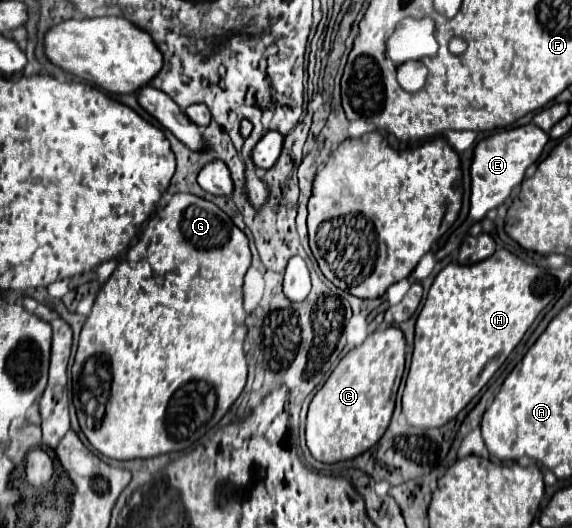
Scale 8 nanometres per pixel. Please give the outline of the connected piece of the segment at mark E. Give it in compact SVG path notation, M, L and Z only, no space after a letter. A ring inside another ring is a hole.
M535 124L527 126L517 126L509 130L495 132L481 142L477 142L475 152L473 152L473 164L471 164L471 210L469 210L469 220L477 222L481 220L491 208L497 208L503 204L511 190L519 186L525 178L525 170L537 162L537 158L543 152L543 146L547 144L549 136L537 128Z

